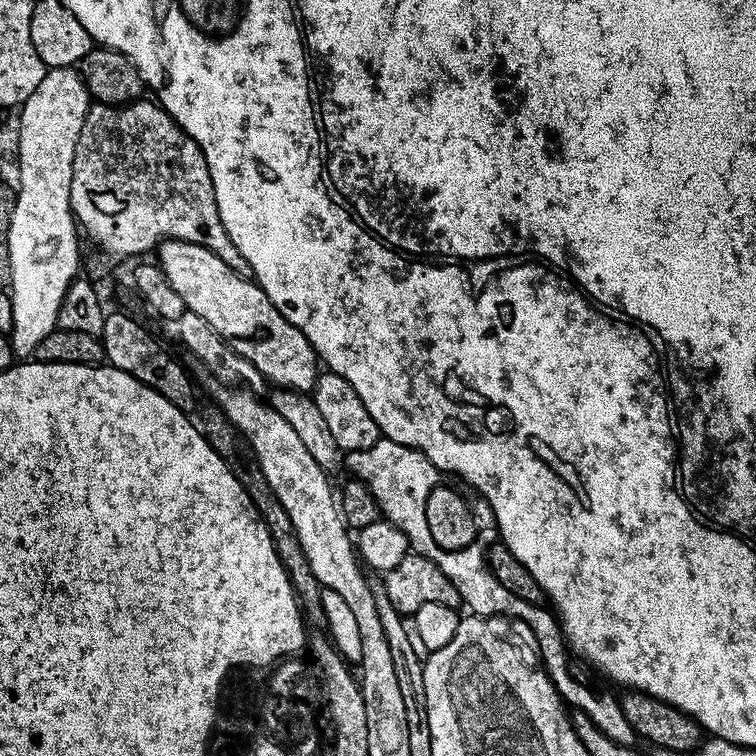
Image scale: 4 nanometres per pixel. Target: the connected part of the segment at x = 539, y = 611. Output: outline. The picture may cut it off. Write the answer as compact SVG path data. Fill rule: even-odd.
M456 544L456 548L444 548L444 556L436 556L436 563L450 582L454 583L455 589L458 590L461 603L471 613L485 618L492 616L517 616L520 620L528 623L530 631L536 635L536 640L540 643L540 656L544 659L542 663L543 671L547 672L552 685L556 687L557 692L575 711L585 712L585 714L596 723L598 730L606 734L606 738L614 738L614 742L619 744L637 743L638 737L635 730L626 722L626 714L622 714L620 701L614 695L612 696L595 696L574 673L568 669L569 649L566 647L566 641L562 635L562 629L558 623L557 617L553 615L547 607L539 604L531 604L522 598L518 598L502 586L492 572L486 569L486 562L483 551L478 548L464 549L461 544Z

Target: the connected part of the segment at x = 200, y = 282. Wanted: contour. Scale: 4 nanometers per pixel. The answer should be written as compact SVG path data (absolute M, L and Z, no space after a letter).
M159 241L154 256L166 282L170 282L170 286L174 286L175 292L181 296L185 309L210 322L223 340L231 342L237 354L260 371L269 385L311 393L318 375L316 351L302 330L286 322L255 280L234 274L234 270L230 270L230 266L226 266L218 254L194 242Z

